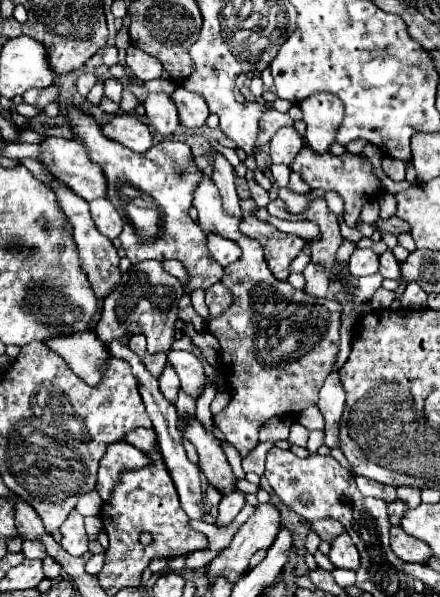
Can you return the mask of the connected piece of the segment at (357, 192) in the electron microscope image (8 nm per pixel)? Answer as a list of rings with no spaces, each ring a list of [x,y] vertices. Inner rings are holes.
[[[305,147],[293,161],[291,169],[295,169],[311,189],[325,189],[325,191],[339,193],[345,203],[343,217],[349,227],[355,227],[355,221],[359,219],[359,213],[361,213],[361,205],[365,201],[377,197],[377,187],[381,183],[373,175],[371,165],[365,163],[359,155],[351,155],[351,153],[343,153],[343,155],[335,157],[331,153],[315,153],[311,147]]]

